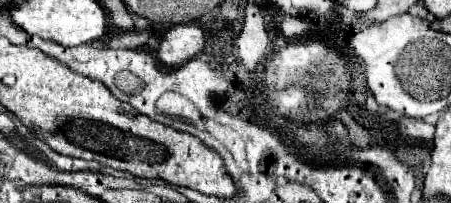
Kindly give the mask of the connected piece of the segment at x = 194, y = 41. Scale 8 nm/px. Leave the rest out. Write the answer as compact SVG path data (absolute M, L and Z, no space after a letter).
M177 24L169 28L159 44L157 60L165 68L177 68L203 50L205 36L197 24Z

